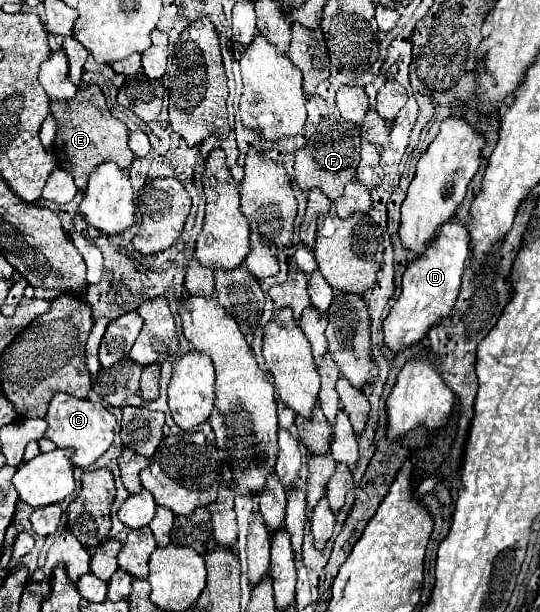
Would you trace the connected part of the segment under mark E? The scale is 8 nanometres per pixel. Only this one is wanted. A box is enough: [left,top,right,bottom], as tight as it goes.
[51,84,135,190]

